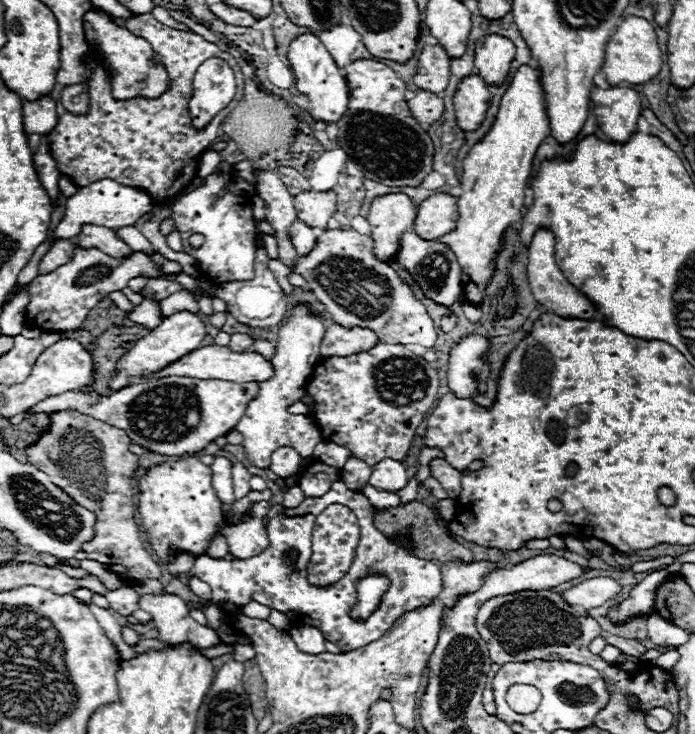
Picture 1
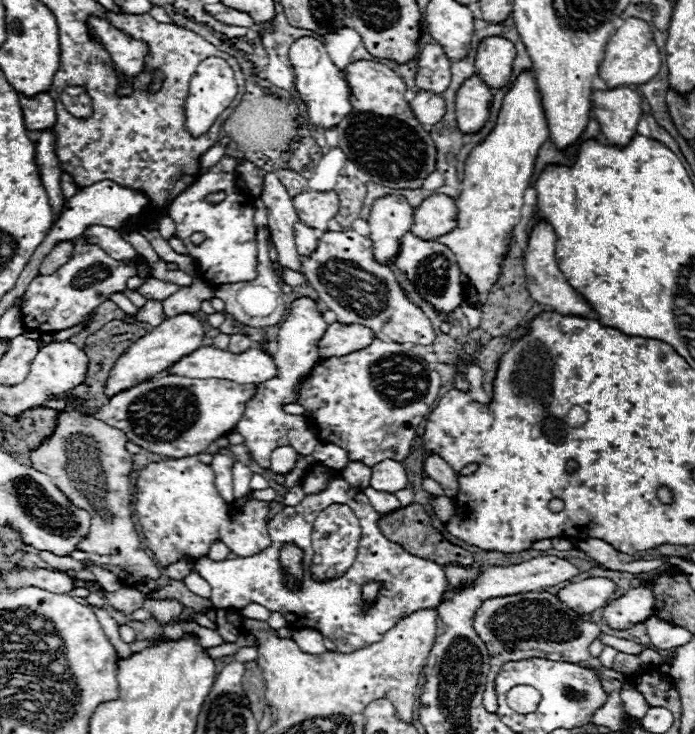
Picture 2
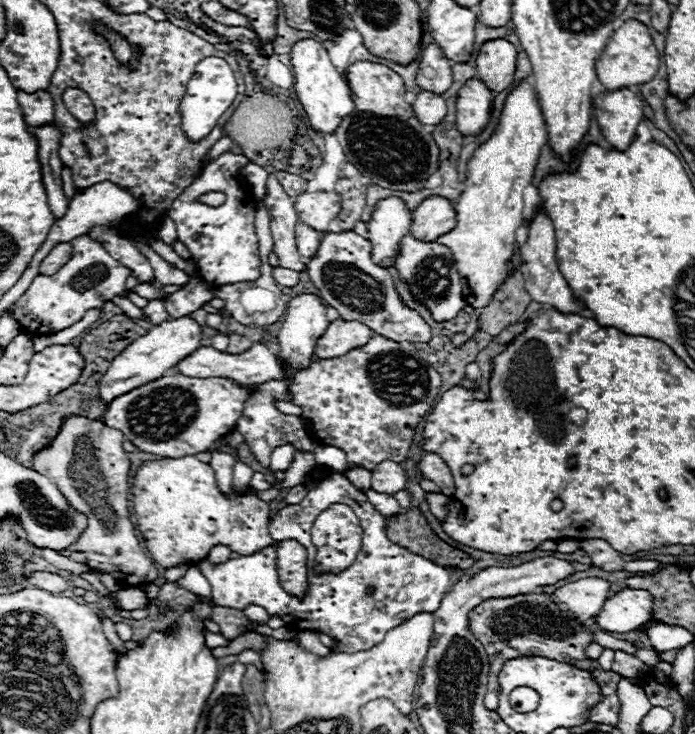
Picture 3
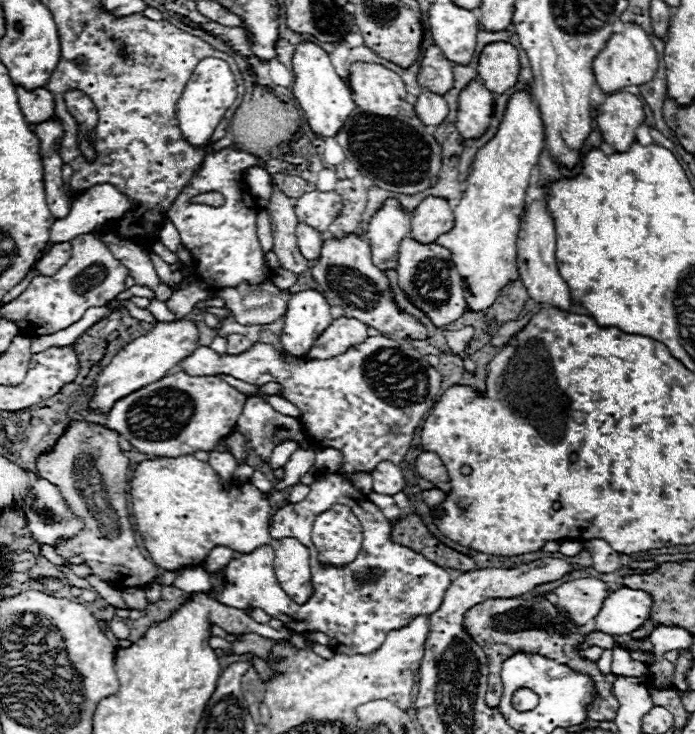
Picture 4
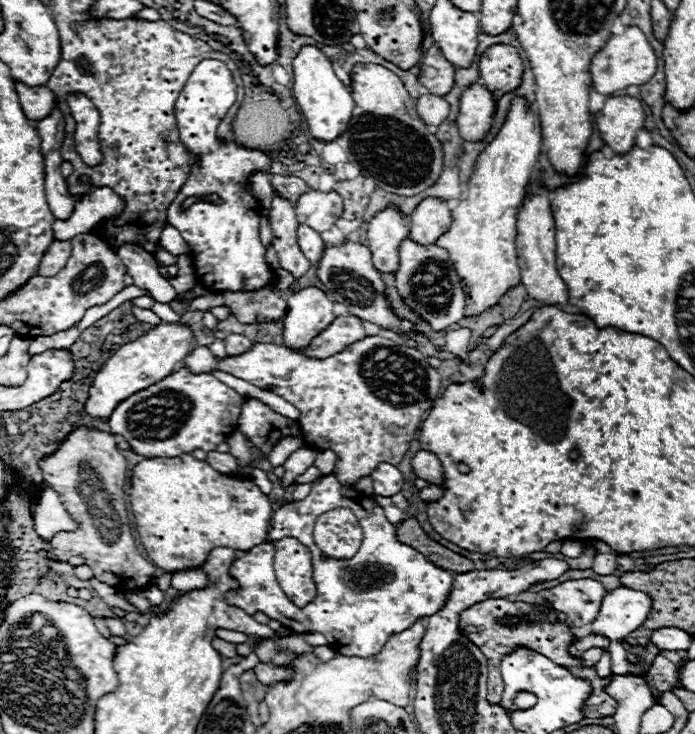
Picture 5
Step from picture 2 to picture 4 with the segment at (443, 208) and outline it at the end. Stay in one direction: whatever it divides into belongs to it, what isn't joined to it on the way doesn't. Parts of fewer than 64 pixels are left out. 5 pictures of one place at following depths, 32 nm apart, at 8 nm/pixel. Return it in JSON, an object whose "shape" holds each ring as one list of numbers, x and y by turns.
{"shape":[[428,196,420,202,420,206,412,212,412,232,414,240,422,240,422,244,430,244,438,236,450,232,454,226,454,214,444,198]]}

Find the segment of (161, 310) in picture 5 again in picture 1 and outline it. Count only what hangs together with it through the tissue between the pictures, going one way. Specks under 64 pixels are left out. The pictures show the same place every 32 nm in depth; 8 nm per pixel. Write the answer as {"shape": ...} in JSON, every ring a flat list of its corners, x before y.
{"shape":[[144,298,138,306,134,306,132,312,126,312,126,318,144,326,144,328,156,328,164,316,162,316,156,300]]}

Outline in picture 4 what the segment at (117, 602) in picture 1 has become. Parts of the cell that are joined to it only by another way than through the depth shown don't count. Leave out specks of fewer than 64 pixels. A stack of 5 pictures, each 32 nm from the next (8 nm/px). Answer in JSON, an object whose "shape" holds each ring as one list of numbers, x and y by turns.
{"shape":[[128,588,122,592,125,604,131,609,144,610,149,602,145,598,144,590,139,588]]}

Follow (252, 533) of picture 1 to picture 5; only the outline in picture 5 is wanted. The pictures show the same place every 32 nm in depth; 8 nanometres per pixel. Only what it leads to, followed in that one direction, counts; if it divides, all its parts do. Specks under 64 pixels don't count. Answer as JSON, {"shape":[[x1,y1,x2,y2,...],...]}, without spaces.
{"shape":[[192,454,142,460,132,470,128,494,140,542,150,560,166,572,198,568,218,546,248,552,268,540,272,518,268,496,250,478,224,478]]}

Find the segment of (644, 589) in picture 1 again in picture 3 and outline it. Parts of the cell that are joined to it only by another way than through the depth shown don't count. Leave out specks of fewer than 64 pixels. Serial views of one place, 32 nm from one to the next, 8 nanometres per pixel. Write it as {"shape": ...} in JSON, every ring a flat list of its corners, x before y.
{"shape":[[626,588,606,600,602,612,598,614,598,628,610,630,610,632,628,632,634,630,636,626,648,622,652,616,652,606,654,598,646,590,632,590]]}

